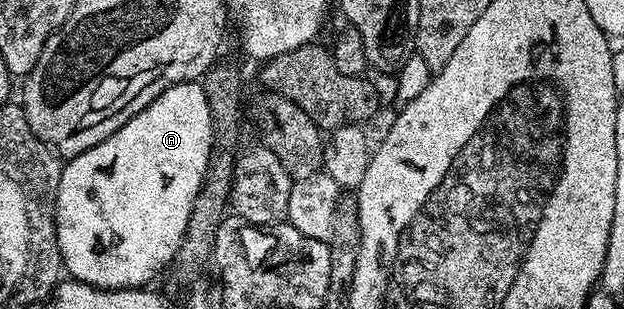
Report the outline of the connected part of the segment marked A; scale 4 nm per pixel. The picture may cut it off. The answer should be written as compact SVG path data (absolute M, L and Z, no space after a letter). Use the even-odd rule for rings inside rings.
M201 83L177 84L164 90L136 118L124 122L116 134L92 146L92 150L84 150L84 154L69 157L54 203L54 229L63 269L81 284L116 290L149 285L153 276L173 265L186 238L192 206L206 181L206 167L212 162L213 136Z

